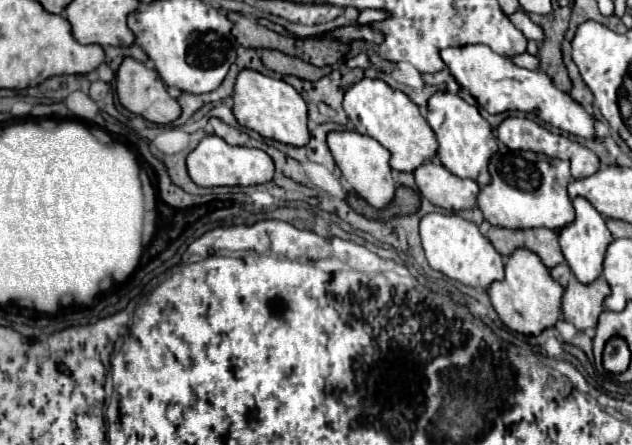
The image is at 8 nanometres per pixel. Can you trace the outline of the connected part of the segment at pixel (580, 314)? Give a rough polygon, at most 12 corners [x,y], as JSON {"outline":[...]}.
{"outline":[[567,264],[551,276],[563,286],[561,312],[577,330],[595,328],[609,294],[605,278],[581,284]]}

